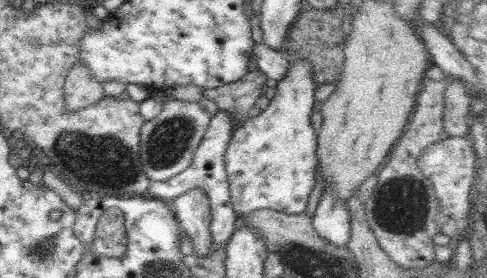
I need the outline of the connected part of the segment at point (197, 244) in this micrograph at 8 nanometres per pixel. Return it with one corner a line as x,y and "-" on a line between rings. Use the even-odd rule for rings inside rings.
189,190
176,198
171,206
180,228
190,236
194,252
198,256
208,257
210,254
211,208
208,196
202,190

